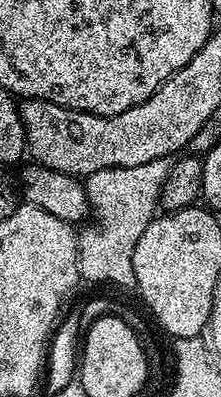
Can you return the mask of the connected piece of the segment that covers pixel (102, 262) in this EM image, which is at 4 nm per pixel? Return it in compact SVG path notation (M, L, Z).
M166 160L150 161L141 167L102 169L86 177L89 213L99 226L85 230L78 238L79 275L84 282L108 281L129 291L135 289L133 251L160 208L159 192L168 168Z

